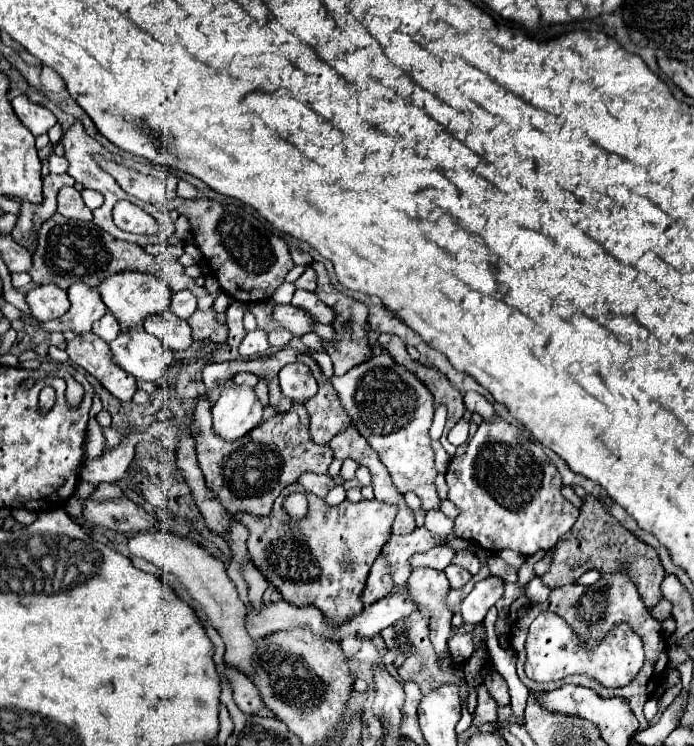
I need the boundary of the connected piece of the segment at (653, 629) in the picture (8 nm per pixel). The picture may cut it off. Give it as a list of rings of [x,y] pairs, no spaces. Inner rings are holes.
[[[616,573],[616,575],[606,575],[606,579],[602,579],[598,585],[594,587],[570,587],[570,585],[564,585],[564,587],[558,587],[550,593],[550,597],[544,601],[544,603],[534,603],[528,607],[528,613],[518,619],[510,631],[510,647],[516,651],[518,655],[518,671],[522,671],[522,665],[524,665],[524,659],[526,659],[526,653],[524,653],[524,641],[526,641],[526,633],[528,633],[528,625],[534,621],[534,617],[540,613],[540,611],[554,611],[556,615],[560,615],[566,623],[574,623],[574,633],[578,633],[582,637],[582,641],[586,641],[586,645],[596,645],[598,643],[598,619],[616,619],[616,623],[628,623],[630,629],[634,629],[634,633],[640,635],[640,639],[644,641],[644,651],[646,651],[646,661],[644,661],[644,667],[638,671],[638,675],[634,677],[634,681],[630,681],[626,687],[619,689],[605,689],[600,683],[590,677],[582,677],[582,675],[576,675],[576,677],[566,677],[558,683],[554,683],[554,687],[562,687],[566,683],[574,683],[574,685],[583,685],[584,687],[590,687],[594,689],[601,697],[614,697],[614,695],[620,695],[620,697],[628,697],[630,699],[630,707],[632,711],[638,715],[640,723],[644,723],[646,727],[646,719],[642,715],[642,705],[650,699],[650,695],[654,693],[654,689],[658,687],[660,683],[660,675],[658,673],[664,673],[666,665],[668,665],[668,651],[666,651],[666,639],[660,631],[660,623],[658,619],[654,619],[650,615],[650,611],[642,605],[642,599],[638,597],[638,589],[636,585],[628,579],[626,573]],[[604,583],[610,583],[610,587],[602,587]]]

